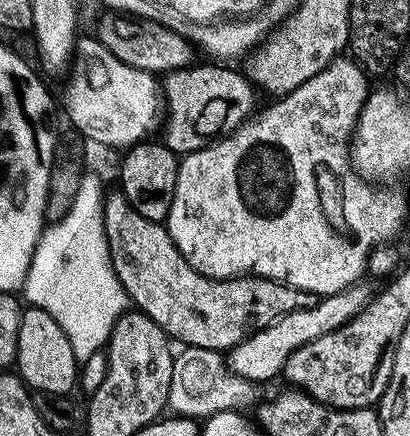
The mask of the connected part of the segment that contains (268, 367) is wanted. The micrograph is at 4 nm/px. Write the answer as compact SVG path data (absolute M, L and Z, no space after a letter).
M356 283L350 289L343 289L332 297L316 300L309 309L296 309L274 323L268 323L262 329L252 332L241 344L236 345L229 353L229 369L246 381L260 383L271 381L282 374L285 363L293 351L297 351L305 343L325 335L329 331L339 329L347 321L353 320L366 305L373 300L373 289L364 283Z

